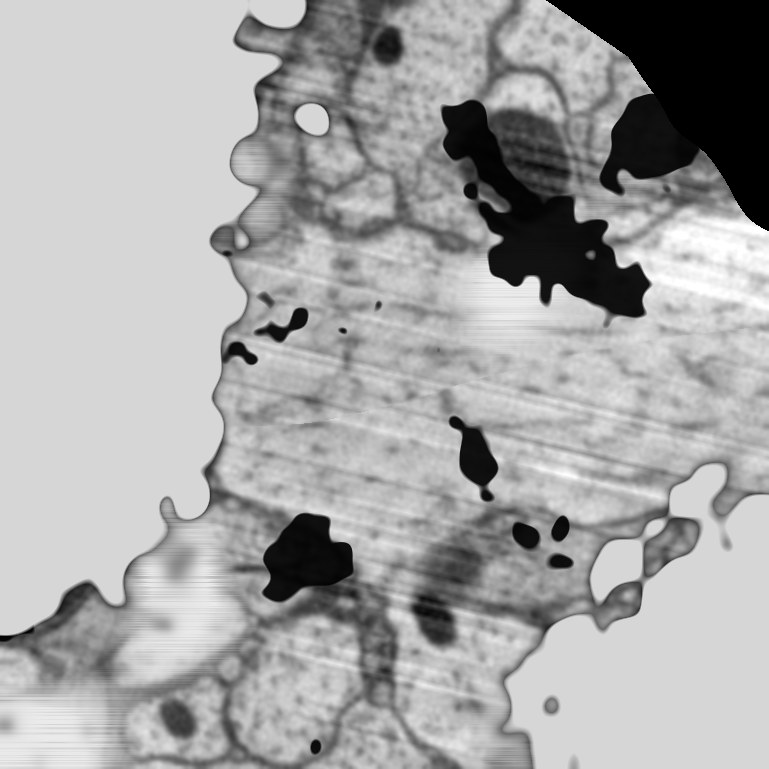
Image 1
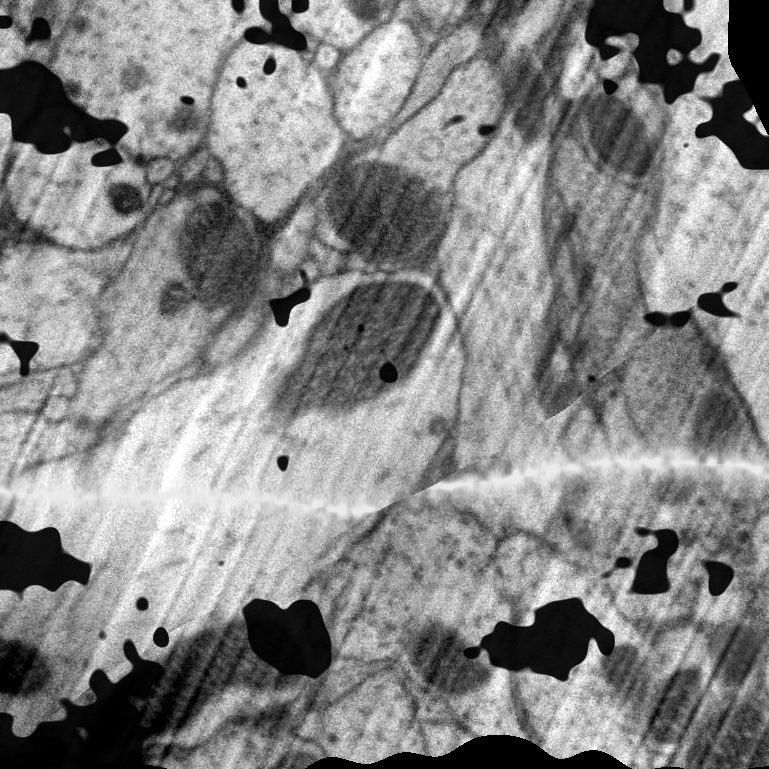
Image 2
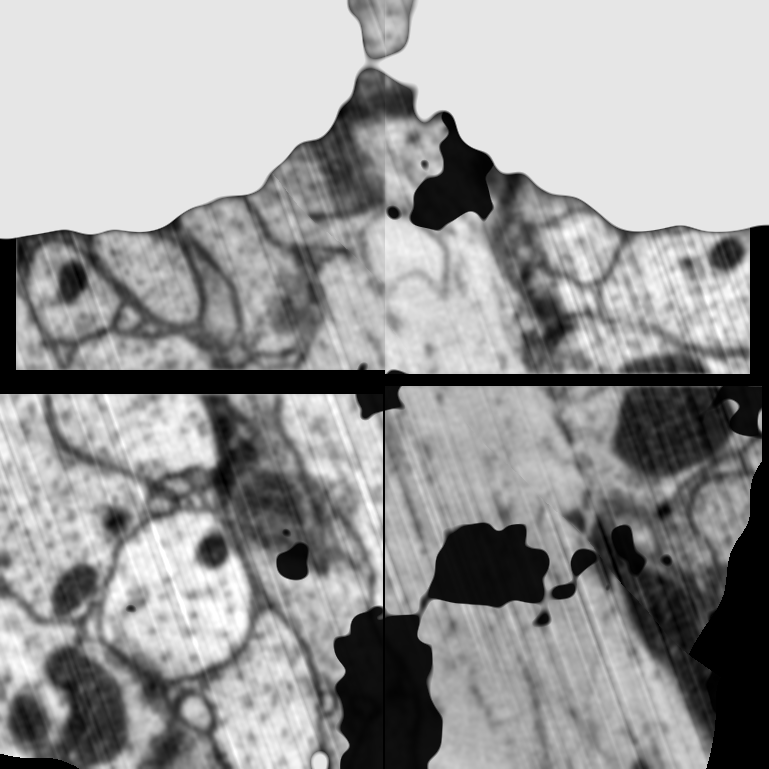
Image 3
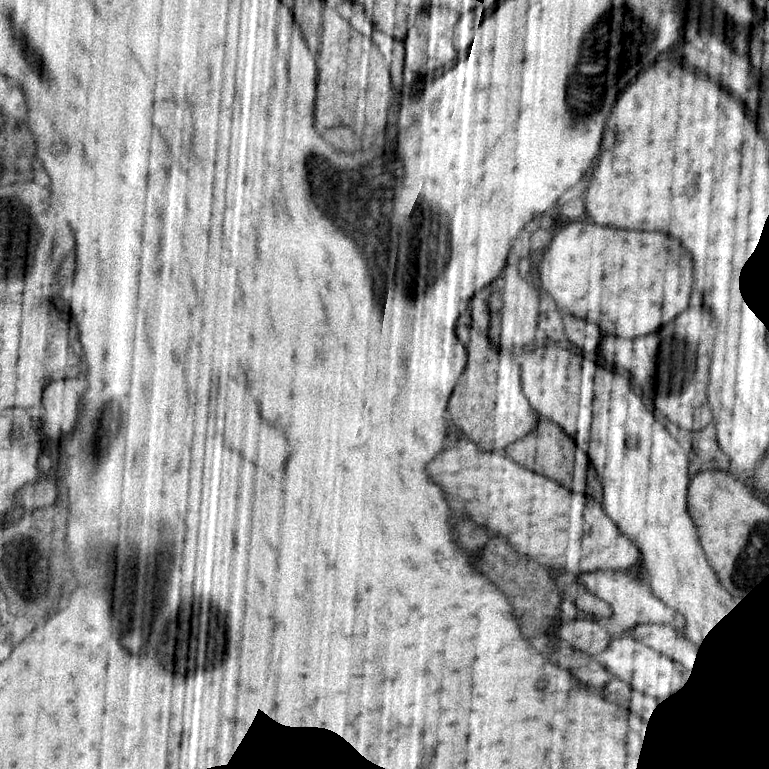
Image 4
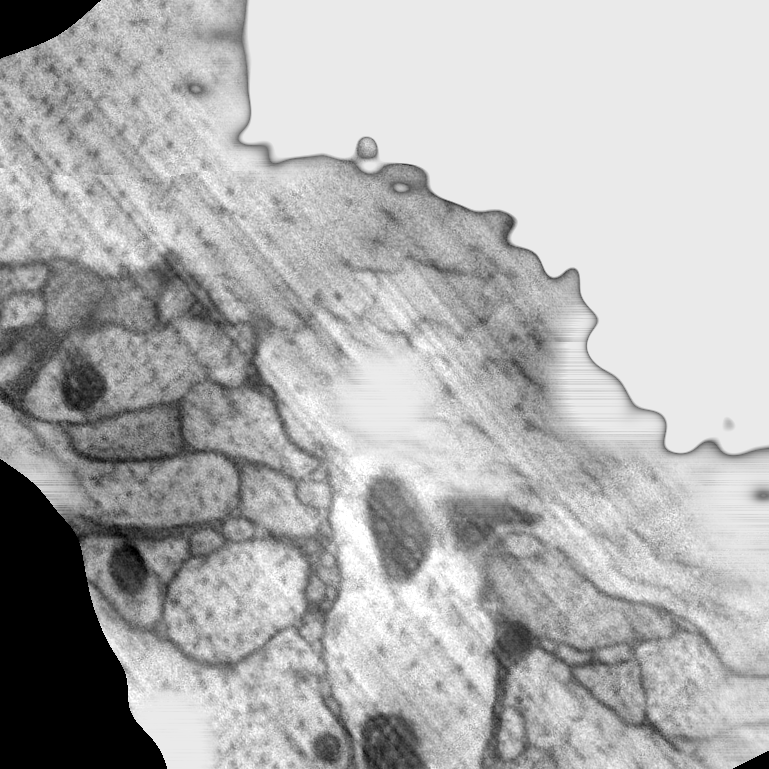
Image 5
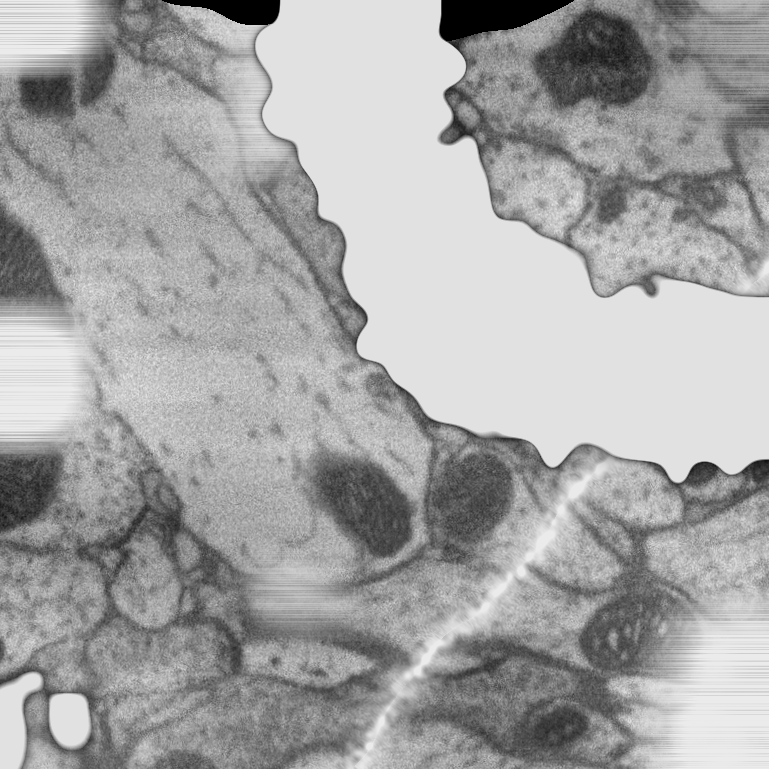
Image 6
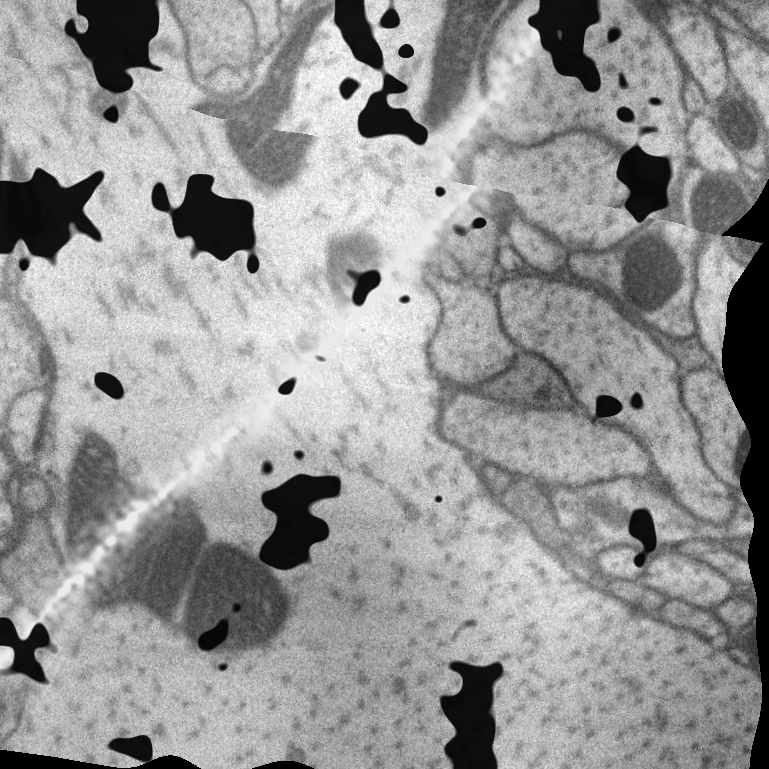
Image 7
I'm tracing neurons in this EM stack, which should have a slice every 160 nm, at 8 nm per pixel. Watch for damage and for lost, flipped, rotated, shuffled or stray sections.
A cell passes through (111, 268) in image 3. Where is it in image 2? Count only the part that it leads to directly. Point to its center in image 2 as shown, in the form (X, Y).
(373, 79)

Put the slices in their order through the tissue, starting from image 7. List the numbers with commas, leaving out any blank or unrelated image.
7, 4, 5, 1, 3, 6, 2

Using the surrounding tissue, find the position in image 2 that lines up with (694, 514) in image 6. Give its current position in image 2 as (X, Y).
(391, 0)

